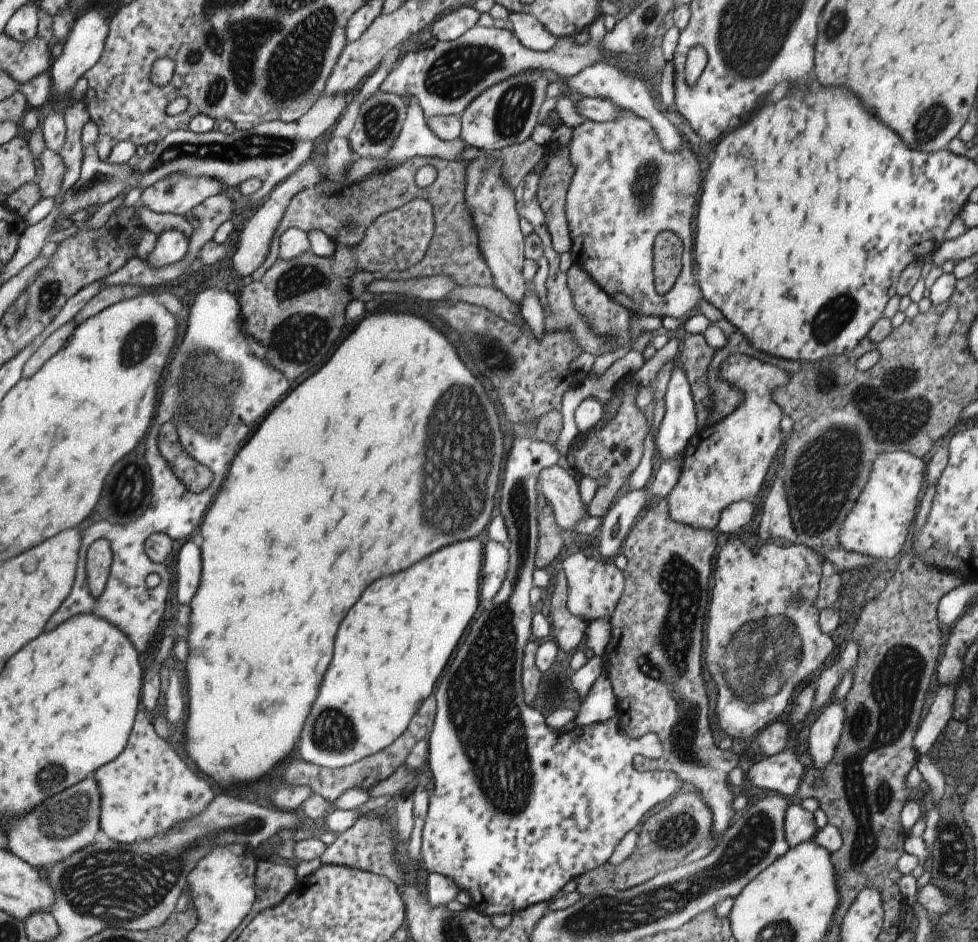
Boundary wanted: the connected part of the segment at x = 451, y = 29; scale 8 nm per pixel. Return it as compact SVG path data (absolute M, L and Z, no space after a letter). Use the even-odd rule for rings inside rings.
M473 5L458 7L451 11L450 14L446 14L444 18L434 22L431 31L432 36L439 41L456 40L476 25L480 14L481 12L478 12Z

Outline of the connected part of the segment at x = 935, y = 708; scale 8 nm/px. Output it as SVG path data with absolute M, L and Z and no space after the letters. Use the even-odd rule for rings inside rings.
M940 685L938 694L934 696L934 702L920 724L912 744L919 755L926 754L942 731L953 720L953 707L955 700L955 685Z

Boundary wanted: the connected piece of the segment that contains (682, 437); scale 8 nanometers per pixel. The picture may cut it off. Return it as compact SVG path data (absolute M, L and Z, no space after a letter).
M680 365L675 366L672 370L666 394L664 395L664 404L666 409L665 415L655 436L655 454L657 461L661 462L672 460L676 456L682 457L688 442L690 442L690 439L695 439L695 434L698 430L698 417L696 416L694 397L692 390L690 390L690 383Z

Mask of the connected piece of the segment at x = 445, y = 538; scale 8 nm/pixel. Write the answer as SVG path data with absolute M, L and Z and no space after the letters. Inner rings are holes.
M382 312L380 314L372 314L364 318L352 330L352 334L344 340L338 348L332 354L332 358L316 372L312 374L310 378L306 378L302 384L296 388L291 389L289 393L279 402L280 406L276 406L264 420L262 424L258 426L258 430L248 437L248 440L243 443L240 450L237 452L237 456L232 459L230 469L228 470L228 476L226 476L220 491L215 496L210 508L206 511L204 518L201 522L200 534L202 534L202 546L201 549L201 561L202 572L199 582L198 590L196 594L190 600L191 617L188 622L188 637L186 642L188 644L189 654L188 662L186 662L186 672L188 672L188 730L186 730L186 754L185 759L188 762L194 762L194 766L201 772L206 774L206 777L212 776L220 786L230 786L230 784L236 784L236 782L250 782L250 780L256 780L260 778L262 774L266 774L268 770L278 770L277 766L283 763L286 758L291 754L292 748L296 746L298 742L298 736L300 736L300 730L302 730L302 724L306 720L306 716L310 714L310 708L312 708L312 702L314 702L314 696L318 696L318 688L320 688L320 682L322 682L322 676L332 660L332 648L334 648L334 636L338 632L338 626L340 622L344 620L346 612L356 604L356 600L360 598L360 594L368 588L370 582L374 582L376 578L380 576L386 576L386 574L394 574L394 572L400 572L408 566L412 566L414 562L422 560L424 556L428 556L430 552L436 552L438 548L444 548L446 542L452 544L452 542L460 542L466 540L466 538L476 538L478 534L489 525L492 518L492 510L494 510L494 494L498 490L498 482L500 482L500 470L502 470L502 462L504 462L504 435L500 431L500 424L498 420L498 412L496 406L492 404L490 396L486 394L484 386L480 384L480 380L464 366L464 362L460 360L456 348L450 344L448 338L438 332L428 320L415 316L414 314L408 314L408 312ZM436 492L452 492L452 496L436 496Z

